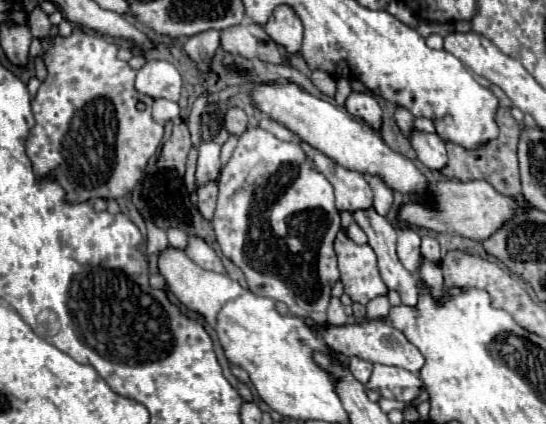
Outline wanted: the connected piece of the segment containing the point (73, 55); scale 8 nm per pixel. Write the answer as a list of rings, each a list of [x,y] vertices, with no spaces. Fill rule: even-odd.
[[[73,27],[69,37],[57,35],[53,41],[49,37],[43,39],[43,51],[49,75],[31,103],[35,125],[25,141],[25,151],[31,159],[35,177],[53,177],[53,181],[63,187],[67,203],[83,203],[95,197],[117,199],[131,193],[163,139],[163,127],[151,117],[153,99],[137,93],[133,87],[137,71],[117,59],[117,45],[113,41],[103,35],[89,35],[89,31],[81,27]],[[137,103],[143,103],[145,109],[137,109]]]

